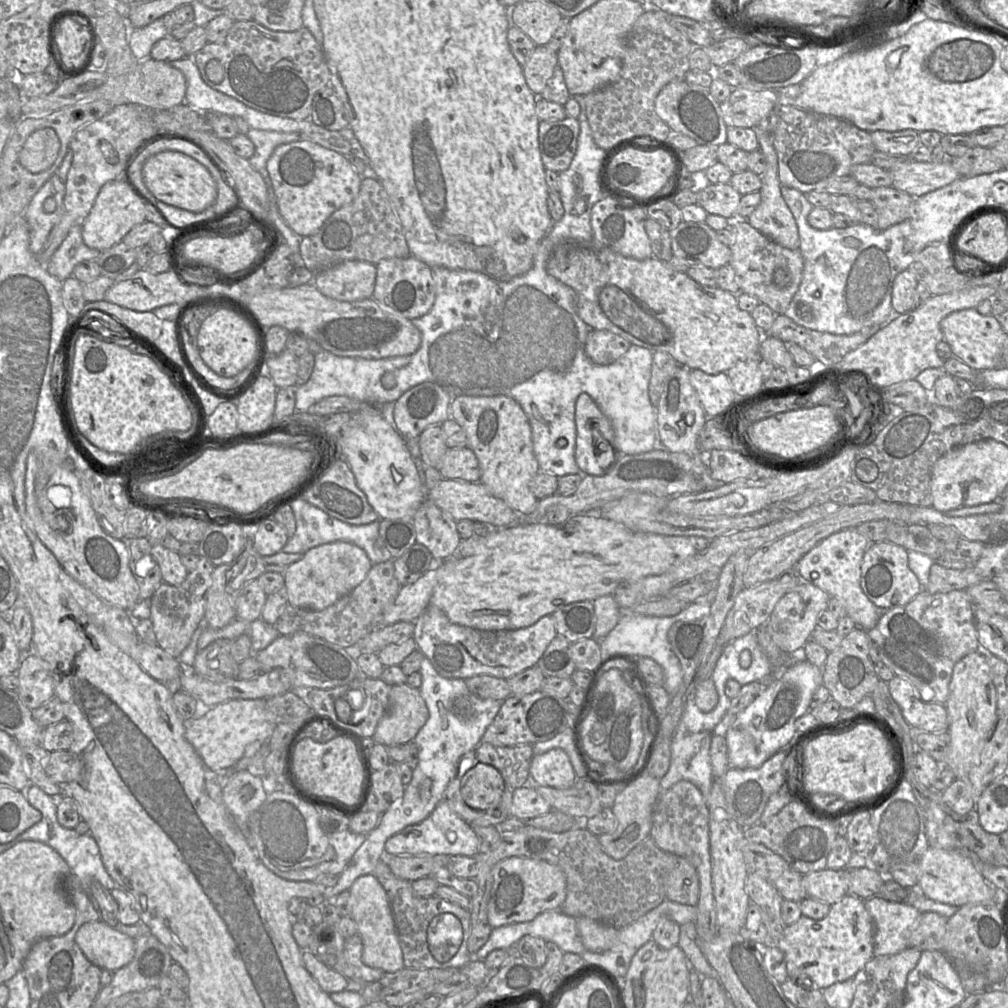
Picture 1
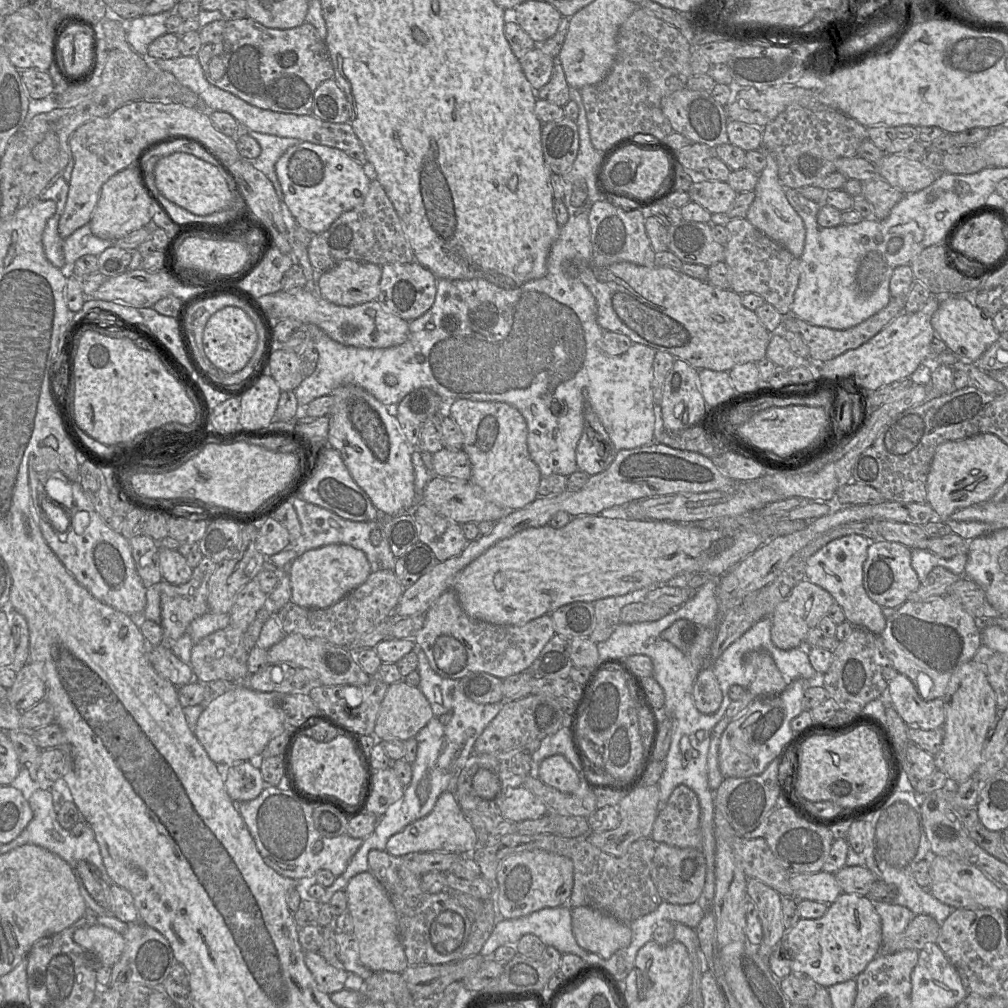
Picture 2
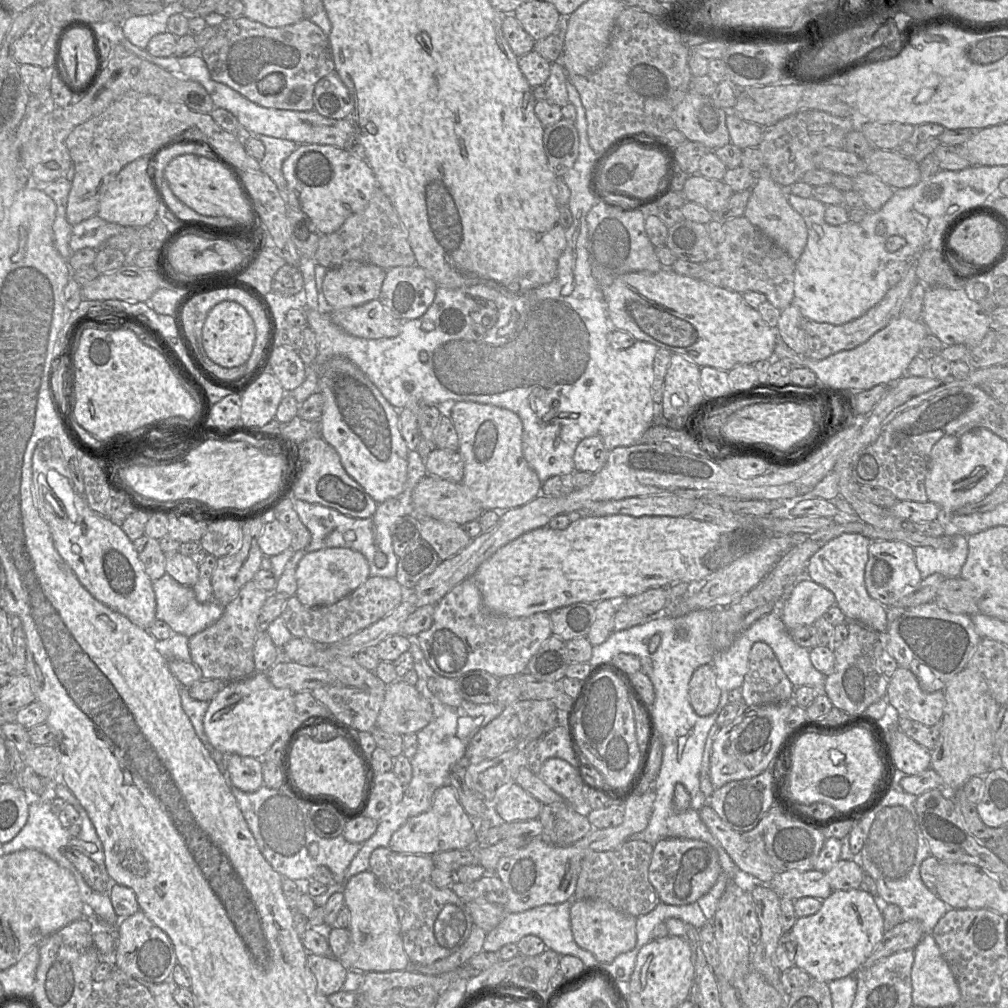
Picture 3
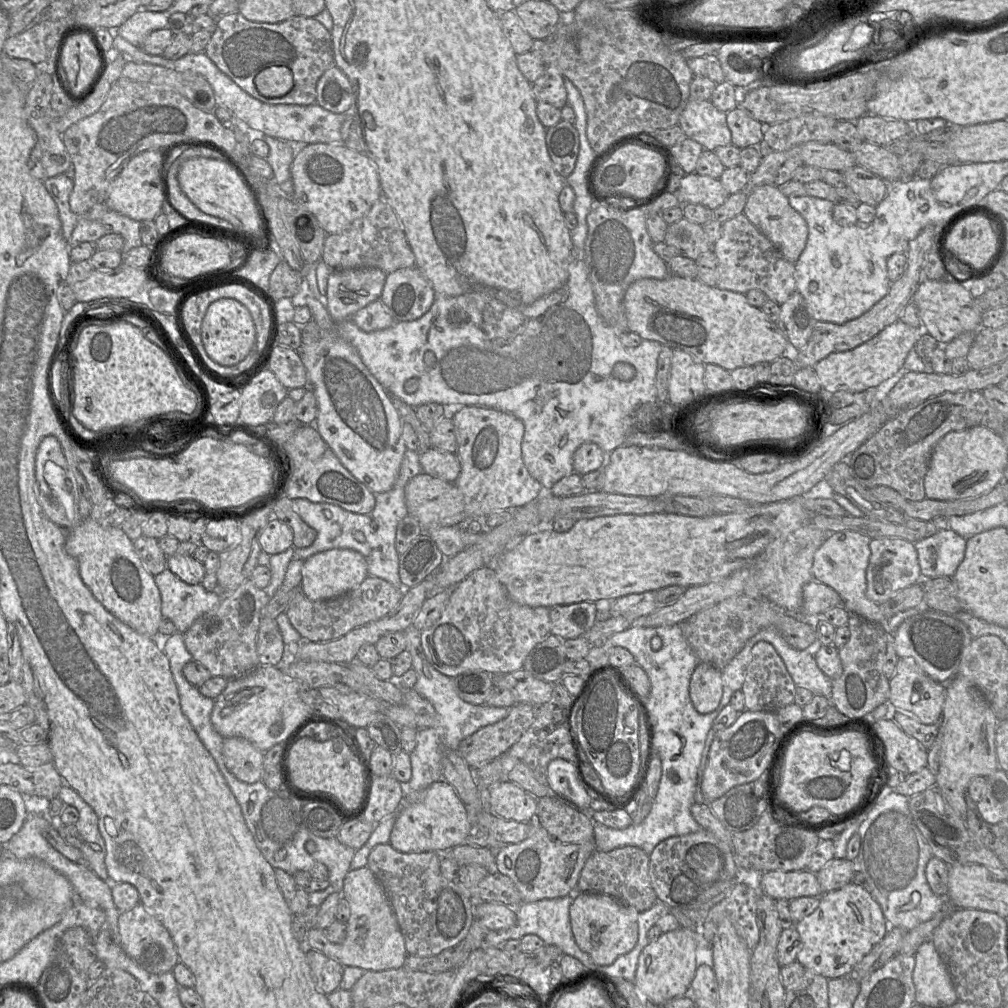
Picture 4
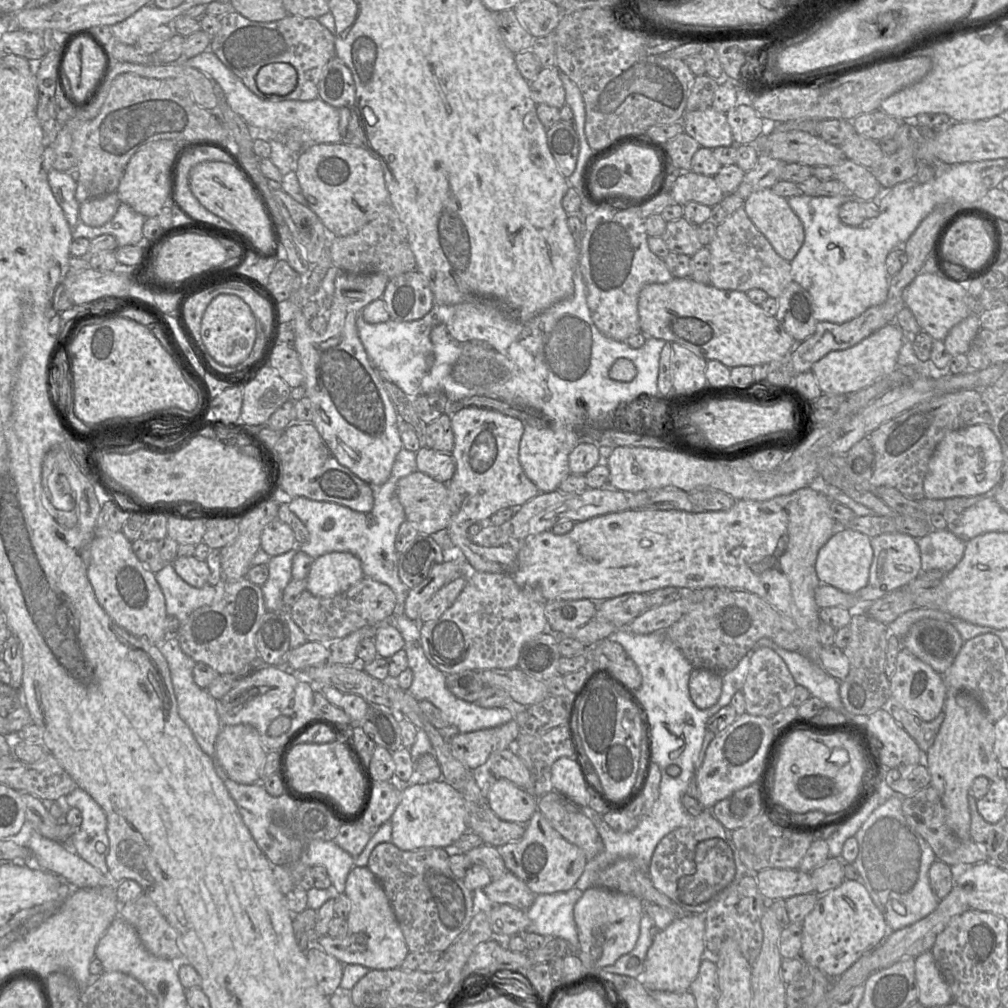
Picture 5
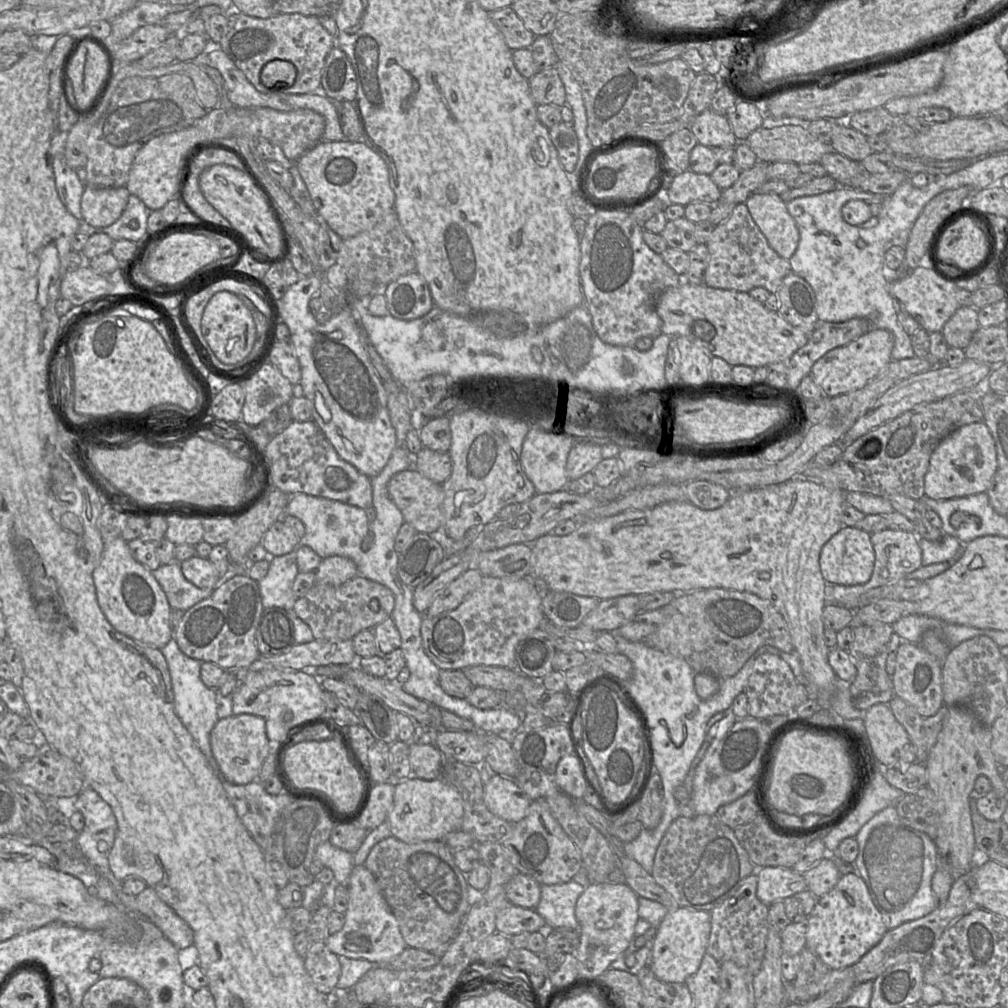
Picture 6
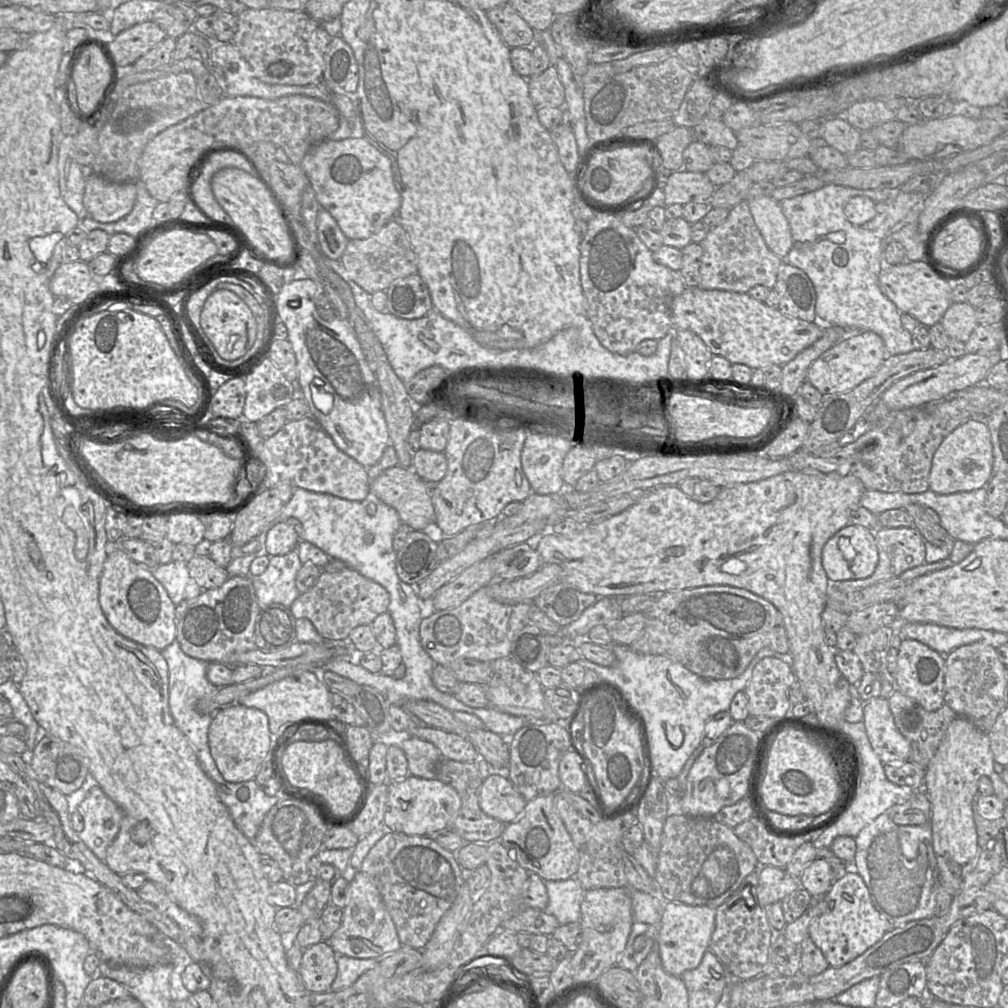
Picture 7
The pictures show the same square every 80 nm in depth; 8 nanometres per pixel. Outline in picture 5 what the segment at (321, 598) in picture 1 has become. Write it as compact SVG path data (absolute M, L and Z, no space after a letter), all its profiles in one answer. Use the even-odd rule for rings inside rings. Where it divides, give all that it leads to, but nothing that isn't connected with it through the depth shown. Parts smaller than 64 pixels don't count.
M330 552L314 559L306 577L306 590L317 597L332 597L363 577L358 557L349 552Z

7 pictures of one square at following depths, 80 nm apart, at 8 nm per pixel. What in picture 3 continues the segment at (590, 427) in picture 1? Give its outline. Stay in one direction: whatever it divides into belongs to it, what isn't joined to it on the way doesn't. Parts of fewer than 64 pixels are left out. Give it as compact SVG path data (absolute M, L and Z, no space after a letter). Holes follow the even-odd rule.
M601 436L584 438L575 450L575 471L597 473L606 465L609 454Z

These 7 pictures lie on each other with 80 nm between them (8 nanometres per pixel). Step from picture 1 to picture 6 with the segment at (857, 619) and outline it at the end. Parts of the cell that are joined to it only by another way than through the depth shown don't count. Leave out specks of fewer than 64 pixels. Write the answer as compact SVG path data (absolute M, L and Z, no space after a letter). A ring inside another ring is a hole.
M843 527L821 548L819 566L827 584L853 586L865 584L870 579L875 561L871 534L856 527Z

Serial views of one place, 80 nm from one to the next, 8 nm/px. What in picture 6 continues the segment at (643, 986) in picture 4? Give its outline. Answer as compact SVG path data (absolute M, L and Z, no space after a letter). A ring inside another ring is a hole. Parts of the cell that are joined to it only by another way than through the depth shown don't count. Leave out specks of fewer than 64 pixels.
M679 907L668 911L657 928L650 957L650 969L662 982L685 983L686 979L697 972L704 955L711 931L709 911Z

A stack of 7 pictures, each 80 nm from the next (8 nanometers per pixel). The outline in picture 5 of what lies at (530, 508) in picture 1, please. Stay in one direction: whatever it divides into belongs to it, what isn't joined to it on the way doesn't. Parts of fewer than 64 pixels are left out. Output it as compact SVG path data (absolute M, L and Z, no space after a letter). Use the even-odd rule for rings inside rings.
M464 408L451 417L451 426L454 433L454 448L451 455L455 460L456 468L452 479L447 483L451 511L447 527L449 537L453 545L459 549L461 556L469 563L471 571L511 575L518 567L517 546L478 546L470 541L468 529L474 523L489 521L489 518L500 509L519 508L540 493L537 486L526 476L519 461L520 441L525 425L520 419L495 410Z

